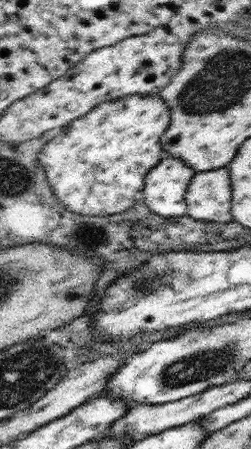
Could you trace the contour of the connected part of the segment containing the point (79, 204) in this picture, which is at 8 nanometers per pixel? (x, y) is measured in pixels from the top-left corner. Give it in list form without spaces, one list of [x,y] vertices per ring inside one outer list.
[[[159,93],[133,94],[96,105],[87,115],[74,119],[60,129],[39,152],[38,158],[46,170],[52,192],[73,213],[81,215],[113,215],[129,209],[135,195],[143,189],[145,175],[161,159],[160,139],[170,121],[170,109]]]

